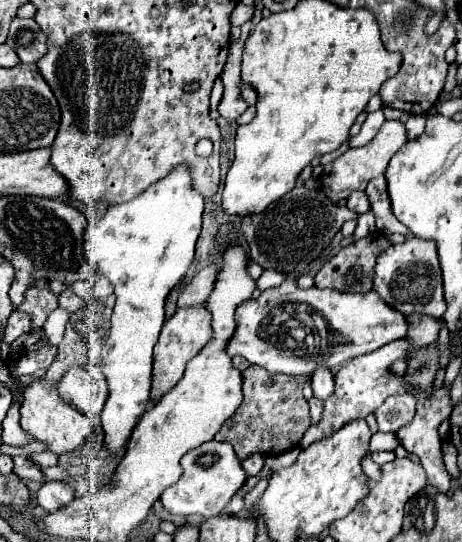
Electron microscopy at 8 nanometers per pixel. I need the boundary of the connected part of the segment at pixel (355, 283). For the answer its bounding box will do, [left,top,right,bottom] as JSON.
[316,232,390,292]

